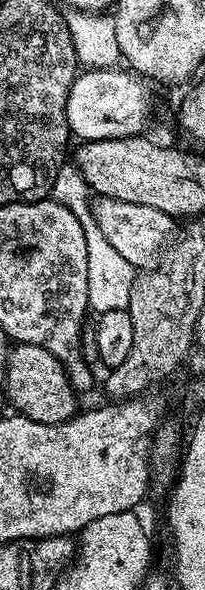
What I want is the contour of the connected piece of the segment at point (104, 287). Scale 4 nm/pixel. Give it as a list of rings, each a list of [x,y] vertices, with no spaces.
[[[74,168],[71,174],[63,173],[59,175],[57,181],[51,190],[53,199],[66,206],[82,226],[86,228],[86,243],[88,244],[88,296],[90,310],[97,315],[110,311],[122,311],[129,309],[132,284],[137,278],[138,272],[135,266],[116,252],[111,244],[104,238],[100,232],[99,225],[96,224],[92,215],[92,206],[90,203],[90,189],[83,180],[83,176]]]

